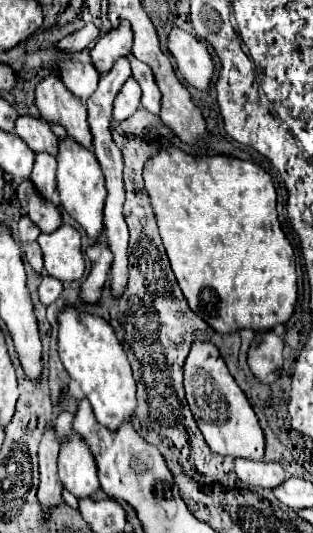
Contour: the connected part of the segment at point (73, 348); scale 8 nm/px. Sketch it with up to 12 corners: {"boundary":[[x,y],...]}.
{"boundary":[[64,309],[58,351],[110,431],[138,403],[104,319]]}

